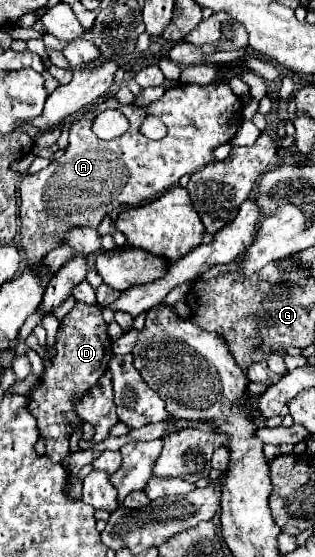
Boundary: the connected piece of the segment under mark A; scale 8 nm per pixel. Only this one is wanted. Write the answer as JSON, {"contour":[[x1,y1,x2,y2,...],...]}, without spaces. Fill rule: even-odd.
{"contour":[[213,81,209,85,177,83,145,111,135,105,121,105,113,97,103,103,103,109,119,109,129,119,129,129,121,137,113,141,95,137,91,125,99,113,97,107,71,123,69,145,63,157,51,161,47,169,27,173,19,183,21,249,29,265,41,261,47,251,59,247,65,229,73,225,97,227,113,209,151,202,149,199,177,185,183,175,193,175,213,163,213,149,229,143,243,121,243,99,235,95,225,81],[147,113,159,117,167,125,167,135,161,141,151,141,139,133]]}

